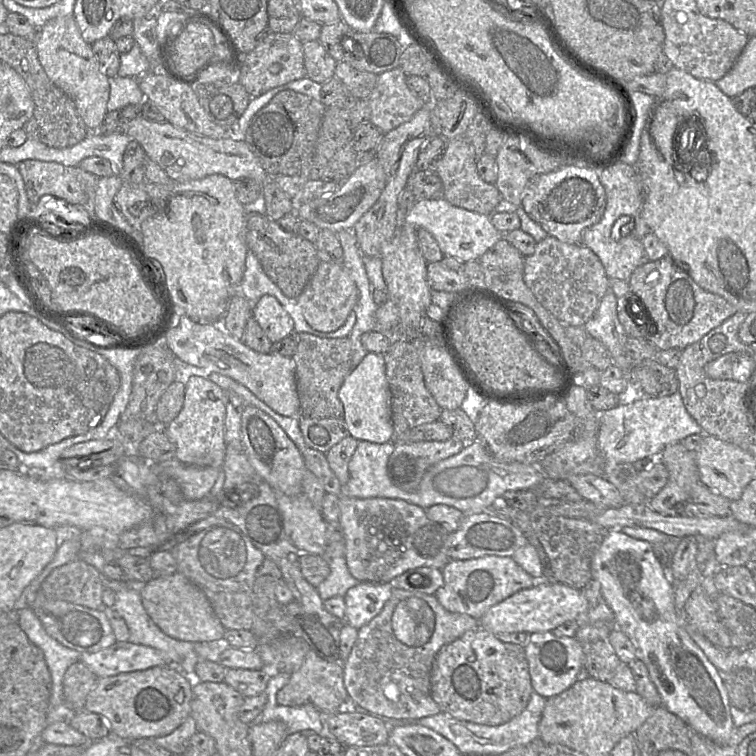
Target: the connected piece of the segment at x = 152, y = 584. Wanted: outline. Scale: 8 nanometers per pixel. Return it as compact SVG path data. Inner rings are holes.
M176 572L168 576L155 576L144 584L139 593L147 614L166 635L189 642L208 642L224 637L226 630L209 600L182 574Z

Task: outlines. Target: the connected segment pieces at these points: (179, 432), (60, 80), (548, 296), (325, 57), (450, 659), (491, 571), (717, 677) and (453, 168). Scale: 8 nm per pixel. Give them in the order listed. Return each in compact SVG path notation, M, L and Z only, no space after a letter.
M190 376L185 385L184 404L177 415L164 427L165 434L175 444L175 459L194 466L221 468L225 457L225 391L216 383L200 376Z
M74 15L52 19L38 29L36 48L49 79L74 100L87 128L98 132L108 113L110 78L104 73L92 45L83 39Z
M548 235L536 244L532 255L524 258L524 282L539 303L563 326L580 326L594 315L598 305L610 287L610 279L598 256L582 244L568 244Z
M318 40L304 42L302 50L306 76L309 79L322 85L334 76L337 62Z
M480 627L444 645L431 671L431 696L441 712L488 726L507 723L526 708L533 692L524 648L505 643Z
M484 556L469 560L450 560L442 568L444 584L435 596L448 611L469 615L479 620L491 607L537 581L525 572L512 557Z
M612 529L607 532L593 556L591 574L600 583L601 595L614 614L614 627L631 640L637 650L637 658L645 663L661 696L662 706L699 734L718 744L729 745L737 728L733 722L723 674L709 661L686 631L684 615L674 604L674 583L669 572L655 556L652 544L632 538L619 529Z
M461 138L446 140L443 156L438 161L435 172L443 184L443 197L452 205L483 215L491 215L495 207L502 200L502 196L495 183L485 182L477 171L471 141Z

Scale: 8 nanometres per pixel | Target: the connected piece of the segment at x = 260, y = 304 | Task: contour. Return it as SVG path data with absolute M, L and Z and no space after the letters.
M263 295L253 303L252 316L272 343L282 340L295 331L293 318L273 295Z

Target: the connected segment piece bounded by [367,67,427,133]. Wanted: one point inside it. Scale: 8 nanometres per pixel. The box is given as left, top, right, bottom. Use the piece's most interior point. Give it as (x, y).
(392, 103)

